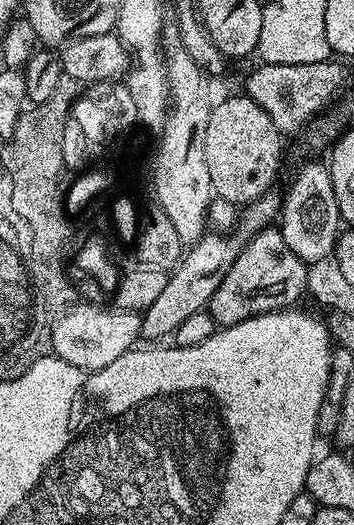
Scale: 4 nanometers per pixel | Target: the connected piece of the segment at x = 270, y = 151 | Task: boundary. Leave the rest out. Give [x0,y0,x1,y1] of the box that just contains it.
[204,96,283,204]

